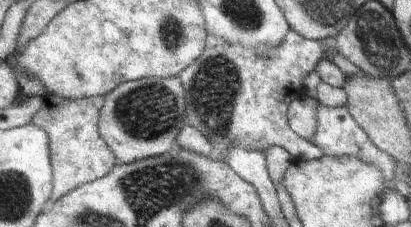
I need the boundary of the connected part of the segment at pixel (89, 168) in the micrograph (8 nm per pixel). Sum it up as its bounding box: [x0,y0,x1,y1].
[32,91,120,210]

